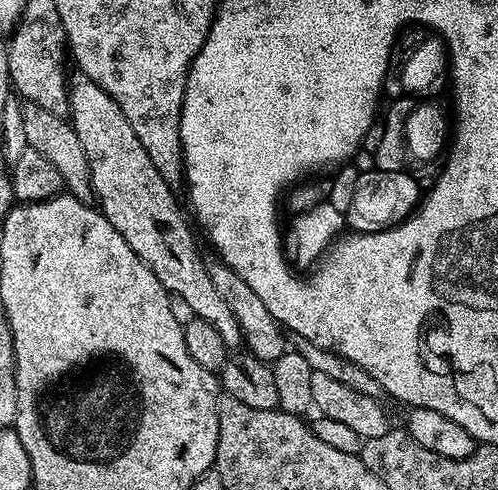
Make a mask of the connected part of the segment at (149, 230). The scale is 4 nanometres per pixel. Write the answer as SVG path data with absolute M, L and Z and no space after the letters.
M81 84L70 85L68 120L74 126L76 135L80 135L84 155L88 155L90 182L94 188L97 208L102 210L108 223L112 223L112 227L116 227L116 231L124 235L128 247L132 247L132 251L140 255L142 262L153 271L156 279L160 279L167 293L182 296L192 307L195 317L204 319L204 323L212 323L212 327L216 327L217 333L222 336L227 347L234 347L234 344L242 341L242 328L236 323L236 315L232 315L232 307L224 303L220 291L216 291L216 287L212 287L212 279L208 279L203 254L198 254L198 249L194 246L195 230L188 217L186 222L186 217L182 214L177 199L174 198L175 190L163 179L160 171L156 171L152 159L148 159L148 151L144 151L144 143L136 139L136 131L132 131L132 123L124 119L124 111L120 111L120 103L116 103L116 99L112 99L112 95L108 95L108 91L104 91L98 85Z

